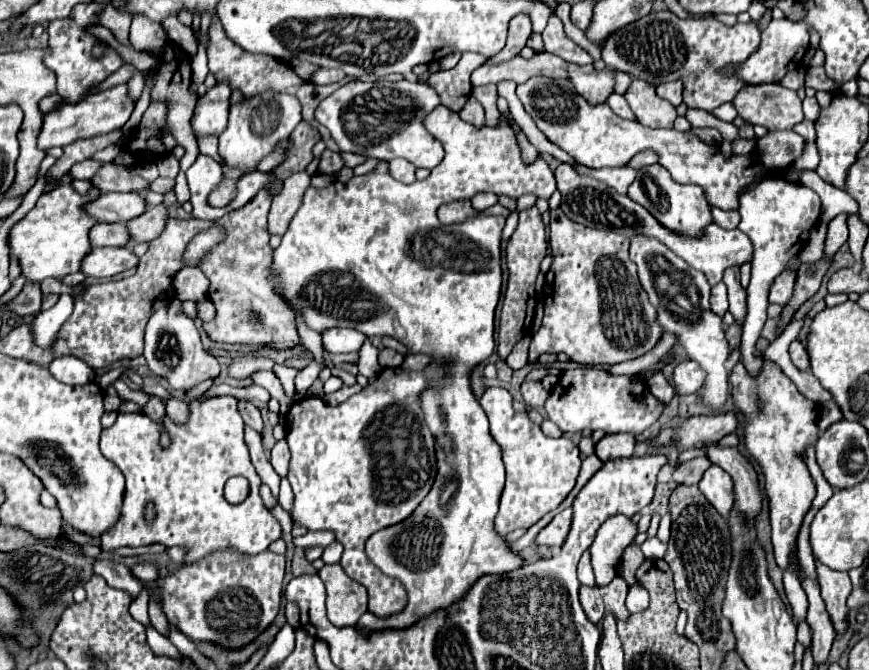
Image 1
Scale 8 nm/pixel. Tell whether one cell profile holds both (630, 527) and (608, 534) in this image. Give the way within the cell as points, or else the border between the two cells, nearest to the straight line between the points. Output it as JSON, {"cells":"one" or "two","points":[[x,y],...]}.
{"cells":"one","points":[[608,533]]}

